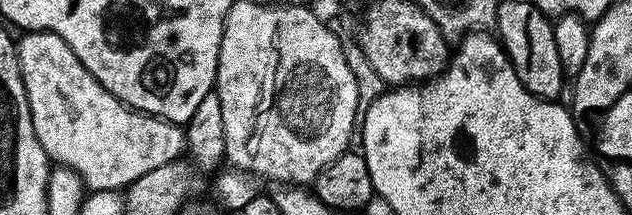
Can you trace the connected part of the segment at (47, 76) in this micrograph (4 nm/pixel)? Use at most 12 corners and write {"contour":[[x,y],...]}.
{"contour":[[60,36],[16,42],[51,163],[121,191],[183,157],[179,123],[133,110]]}

